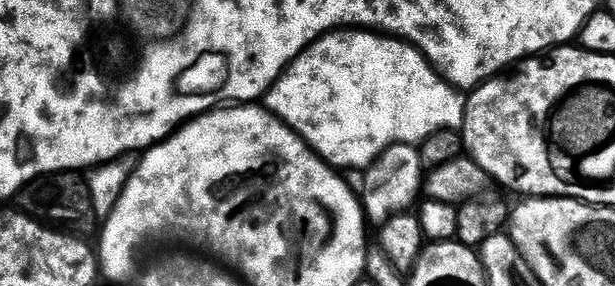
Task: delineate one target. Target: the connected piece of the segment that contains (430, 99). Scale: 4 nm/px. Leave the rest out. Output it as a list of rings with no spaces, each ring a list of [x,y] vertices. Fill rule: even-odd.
[[[337,29],[320,36],[288,64],[287,71],[273,83],[266,96],[268,110],[298,132],[325,163],[337,169],[367,169],[387,147],[395,143],[419,145],[426,137],[439,131],[460,131],[464,125],[465,102],[465,96],[441,79],[436,68],[411,43],[368,29]],[[366,125],[372,127],[372,131],[368,129],[368,141],[358,147],[354,145],[356,127]]]

